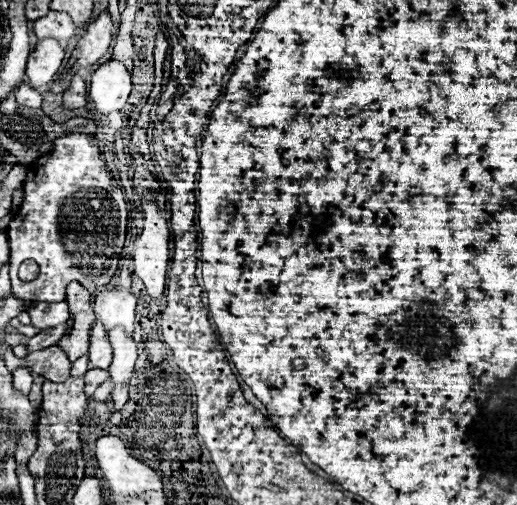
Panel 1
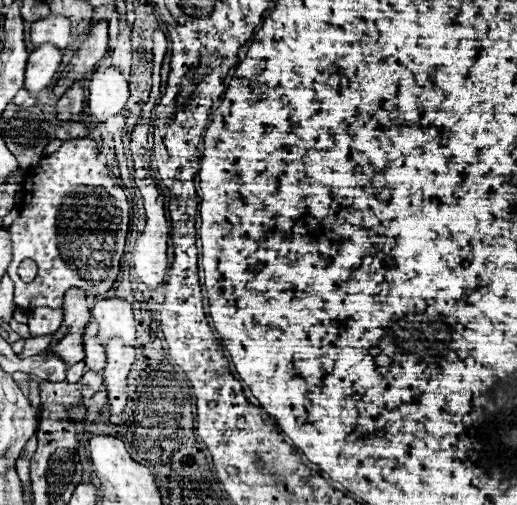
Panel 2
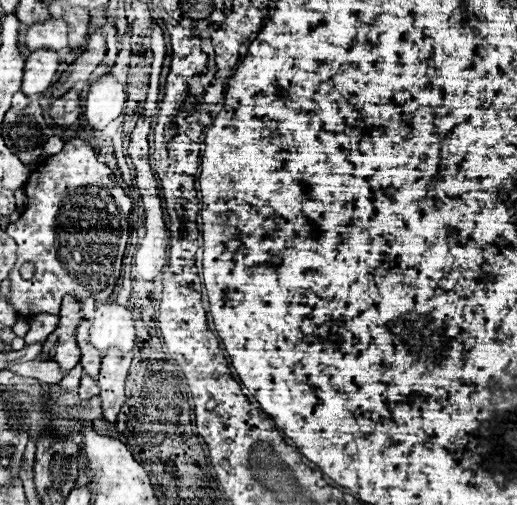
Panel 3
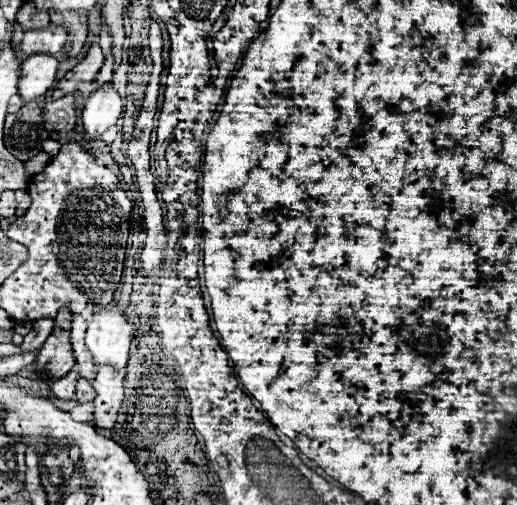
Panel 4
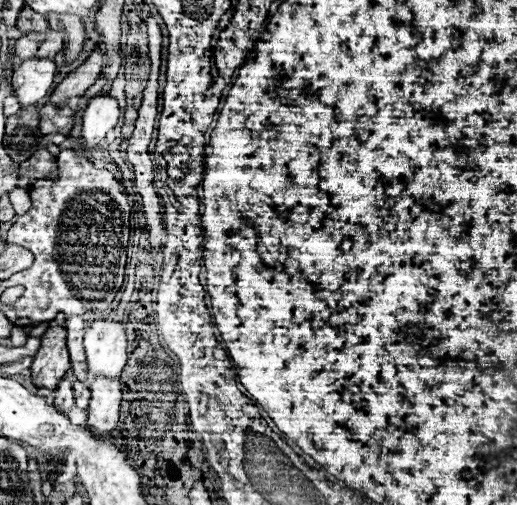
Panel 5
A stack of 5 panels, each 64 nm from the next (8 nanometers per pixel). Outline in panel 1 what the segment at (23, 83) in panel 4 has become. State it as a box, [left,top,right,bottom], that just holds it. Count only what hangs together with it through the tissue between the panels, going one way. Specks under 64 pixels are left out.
[26,38,64,90]

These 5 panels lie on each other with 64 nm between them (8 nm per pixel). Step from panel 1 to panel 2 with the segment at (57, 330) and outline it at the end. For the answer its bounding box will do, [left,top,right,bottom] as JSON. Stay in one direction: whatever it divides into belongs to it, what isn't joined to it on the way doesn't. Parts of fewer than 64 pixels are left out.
[20,334,54,358]

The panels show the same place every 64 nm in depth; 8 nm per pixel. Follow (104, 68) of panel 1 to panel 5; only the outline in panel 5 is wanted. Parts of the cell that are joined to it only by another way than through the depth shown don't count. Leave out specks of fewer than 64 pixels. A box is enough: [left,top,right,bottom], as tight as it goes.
[82,94,120,146]

